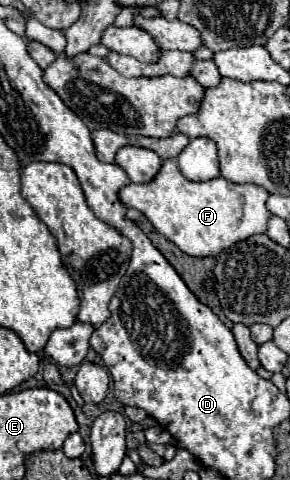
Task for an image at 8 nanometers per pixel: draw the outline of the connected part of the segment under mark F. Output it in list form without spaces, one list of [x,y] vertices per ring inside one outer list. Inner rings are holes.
[[[174,158],[164,160],[152,182],[128,184],[120,190],[120,200],[128,208],[140,210],[154,224],[154,228],[172,240],[182,252],[200,258],[216,256],[240,240],[246,240],[254,234],[264,234],[272,216],[266,208],[268,196],[270,192],[262,186],[238,186],[230,180],[224,180],[222,176],[206,182],[186,180]]]

